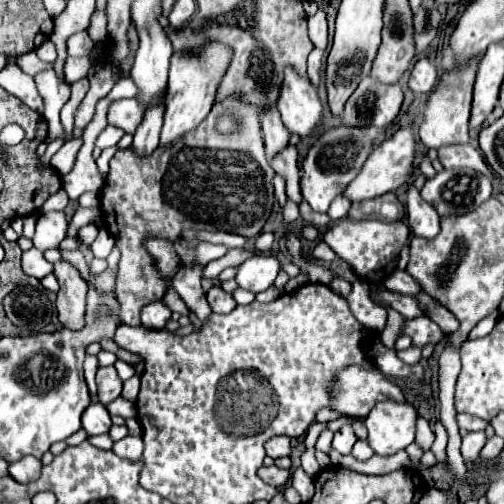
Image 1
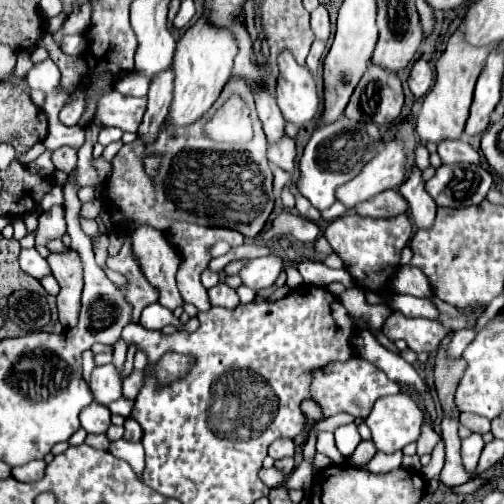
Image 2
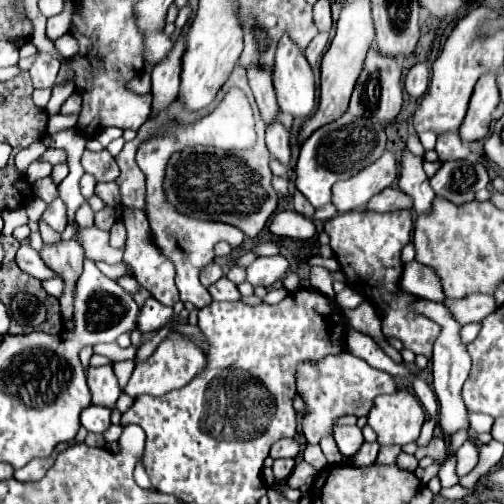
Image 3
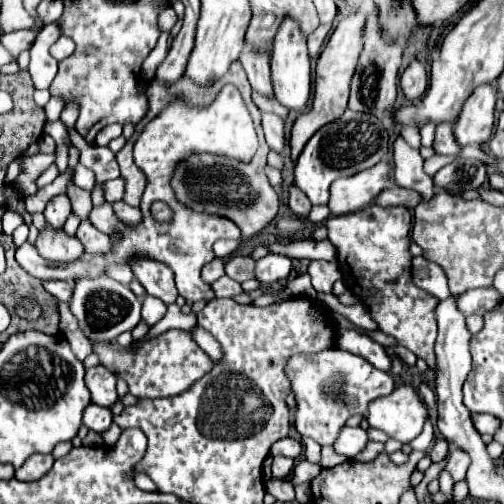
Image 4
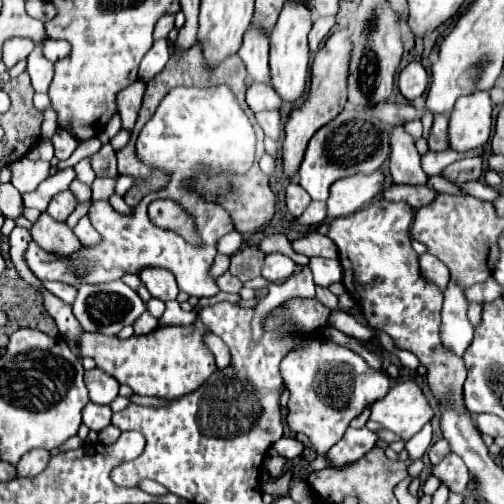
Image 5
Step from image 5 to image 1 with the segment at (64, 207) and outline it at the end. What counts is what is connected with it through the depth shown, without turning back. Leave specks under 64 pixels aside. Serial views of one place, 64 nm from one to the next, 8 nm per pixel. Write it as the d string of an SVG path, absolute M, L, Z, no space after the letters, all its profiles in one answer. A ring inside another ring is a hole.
M48 212L42 214L36 222L36 234L34 234L34 246L40 252L46 252L50 248L58 248L58 244L66 238L68 220L64 212Z

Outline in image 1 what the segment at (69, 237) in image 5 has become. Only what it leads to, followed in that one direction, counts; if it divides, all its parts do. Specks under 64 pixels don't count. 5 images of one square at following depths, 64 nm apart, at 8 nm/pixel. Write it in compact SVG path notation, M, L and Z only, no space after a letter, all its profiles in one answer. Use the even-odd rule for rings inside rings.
M68 262L54 264L54 276L60 282L56 310L60 322L70 330L82 330L86 326L86 298L88 284L82 280L78 270Z

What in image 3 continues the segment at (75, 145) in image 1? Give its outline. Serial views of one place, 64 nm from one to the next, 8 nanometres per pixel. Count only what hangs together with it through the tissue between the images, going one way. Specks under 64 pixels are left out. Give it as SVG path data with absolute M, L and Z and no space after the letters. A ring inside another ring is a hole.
M46 150L42 154L44 160L48 160L52 166L54 164L68 164L68 154L64 150Z

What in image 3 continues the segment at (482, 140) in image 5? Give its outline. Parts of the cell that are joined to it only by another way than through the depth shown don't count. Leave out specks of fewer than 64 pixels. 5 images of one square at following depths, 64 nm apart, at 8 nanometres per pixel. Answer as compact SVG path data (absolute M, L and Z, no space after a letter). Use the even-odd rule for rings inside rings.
M484 74L472 94L468 114L464 118L464 124L460 126L460 138L470 144L476 140L486 138L490 132L492 112L500 102L500 92L496 84L496 74Z

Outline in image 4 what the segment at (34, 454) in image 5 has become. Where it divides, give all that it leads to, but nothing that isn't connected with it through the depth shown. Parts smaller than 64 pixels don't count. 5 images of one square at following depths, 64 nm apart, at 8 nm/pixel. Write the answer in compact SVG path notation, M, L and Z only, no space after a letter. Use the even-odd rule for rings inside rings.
M36 454L30 456L18 470L16 470L16 478L22 482L32 482L32 480L40 480L54 464L52 454Z

